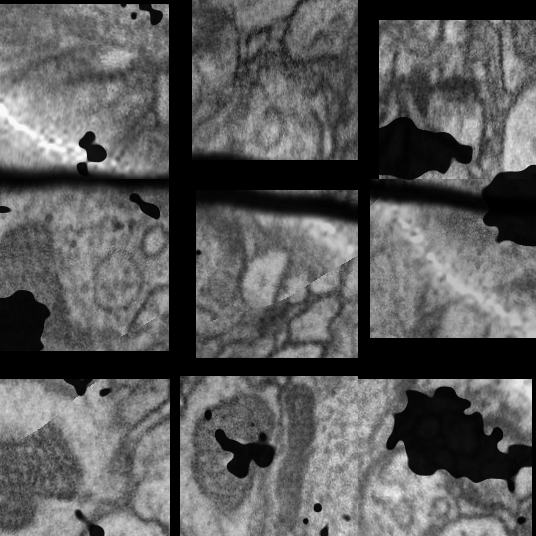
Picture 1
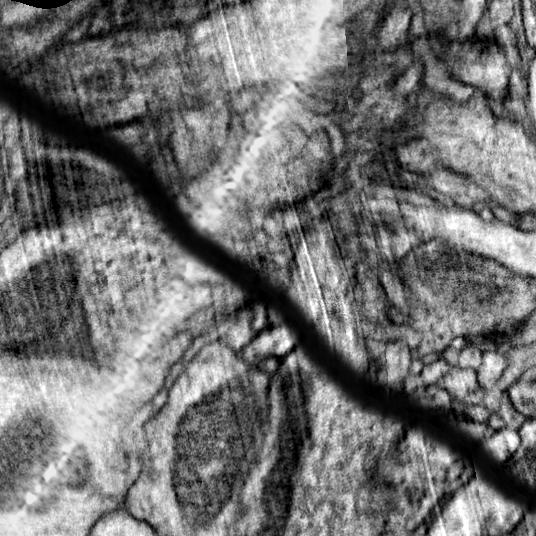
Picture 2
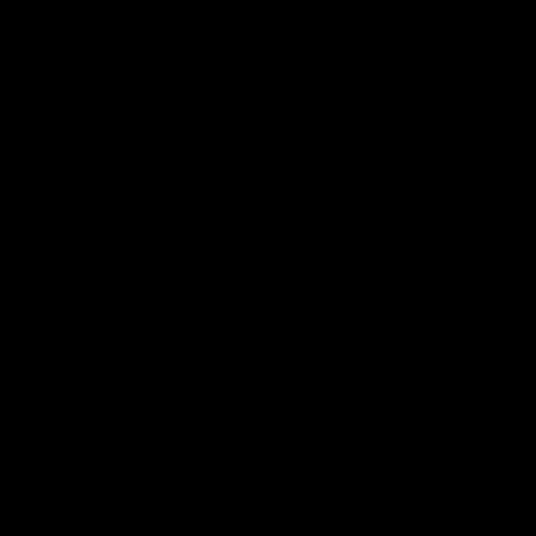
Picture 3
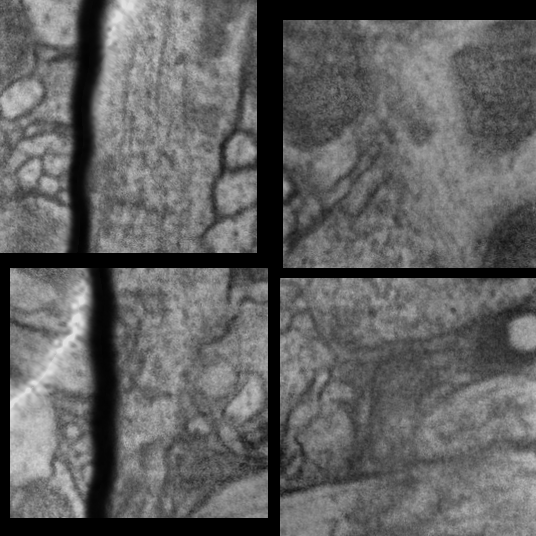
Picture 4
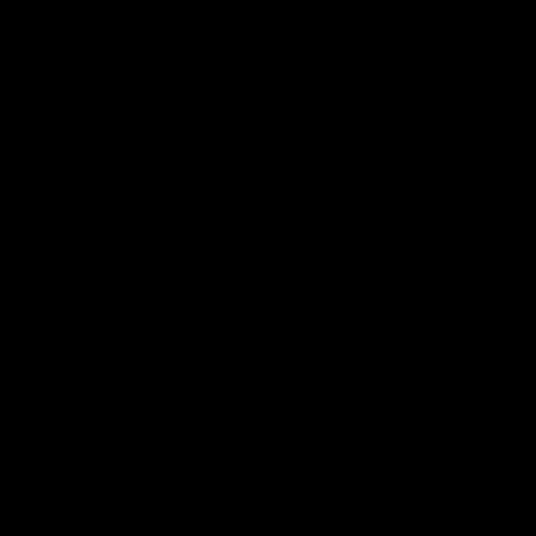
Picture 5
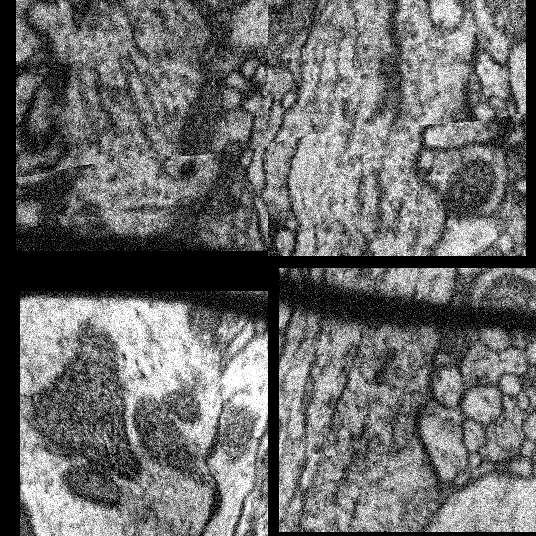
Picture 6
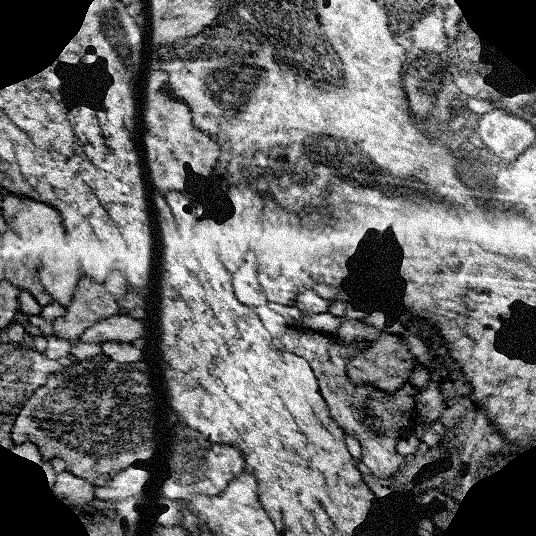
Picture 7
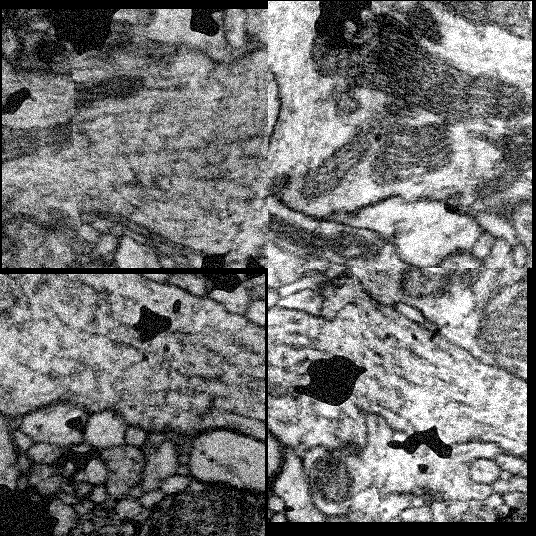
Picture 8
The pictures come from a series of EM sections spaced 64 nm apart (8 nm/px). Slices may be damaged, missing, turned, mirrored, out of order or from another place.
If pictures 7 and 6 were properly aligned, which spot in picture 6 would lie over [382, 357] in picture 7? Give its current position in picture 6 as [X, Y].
[237, 143]

